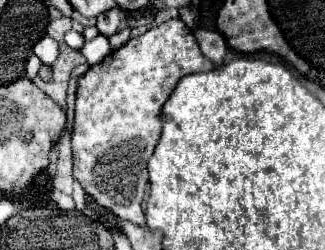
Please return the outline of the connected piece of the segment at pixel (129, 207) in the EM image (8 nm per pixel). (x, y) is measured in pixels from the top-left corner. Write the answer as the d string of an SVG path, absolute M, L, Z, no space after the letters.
M171 18L147 30L143 36L131 38L127 44L105 56L103 62L89 66L89 70L77 80L75 118L73 118L73 136L71 136L73 178L81 182L83 190L99 206L105 206L121 220L129 220L141 228L145 226L141 200L143 200L145 184L149 180L147 160L151 158L153 148L159 140L159 130L161 130L161 122L157 118L159 110L183 76L195 72L209 72L209 70L213 70L213 64L199 52L193 32L183 24L181 18Z

